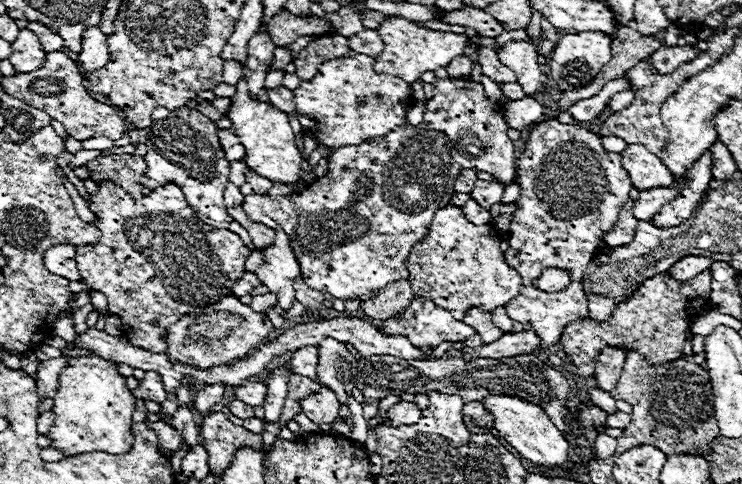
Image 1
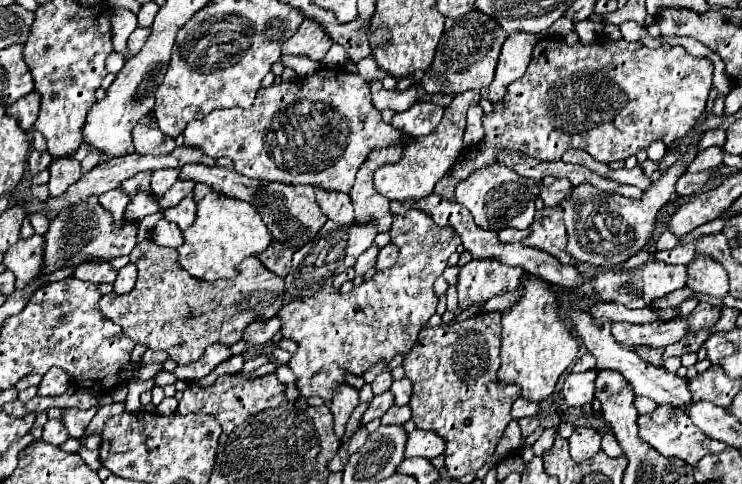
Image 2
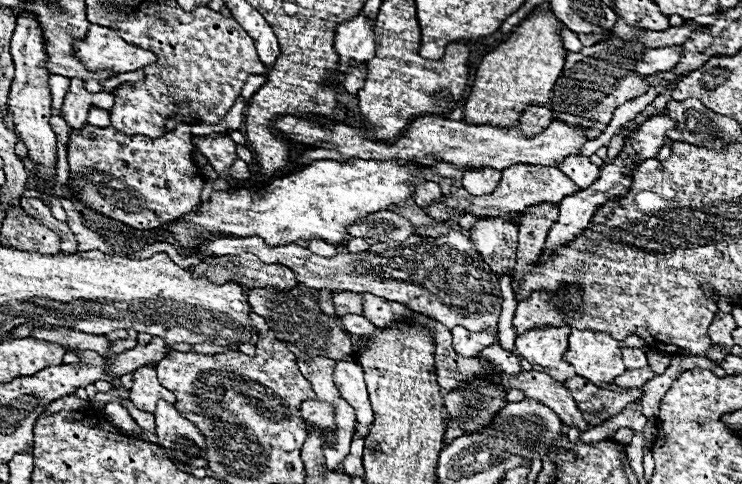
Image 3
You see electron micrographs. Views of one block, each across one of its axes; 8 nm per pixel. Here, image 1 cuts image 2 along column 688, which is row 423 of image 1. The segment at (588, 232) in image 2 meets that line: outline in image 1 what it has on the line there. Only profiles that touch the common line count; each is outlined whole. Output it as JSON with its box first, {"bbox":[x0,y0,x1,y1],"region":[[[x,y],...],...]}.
{"bbox":[148,422,182,454],"region":[[[148,422],[148,426],[158,434],[158,440],[160,440],[160,448],[162,448],[162,452],[166,452],[166,454],[174,454],[180,446],[182,446],[182,436],[180,436],[180,432],[176,432],[174,428],[170,428],[168,424],[164,424],[164,422]]]}

